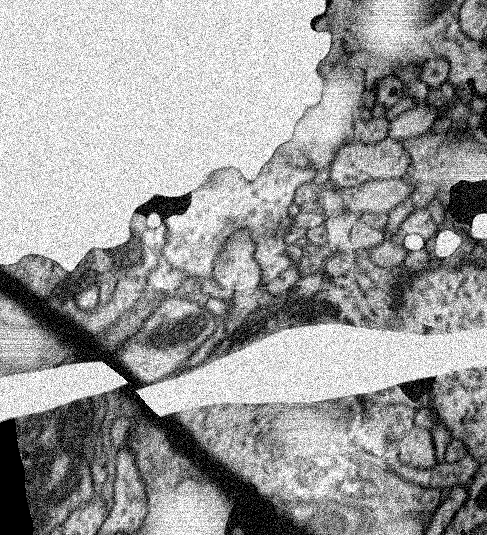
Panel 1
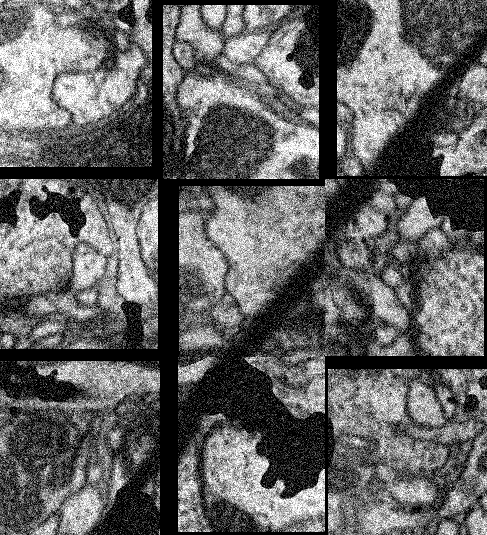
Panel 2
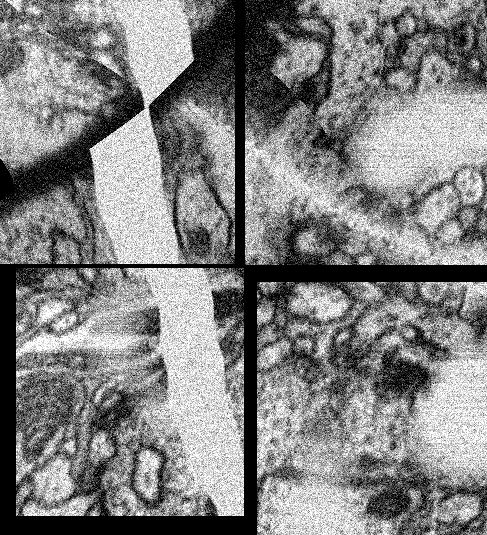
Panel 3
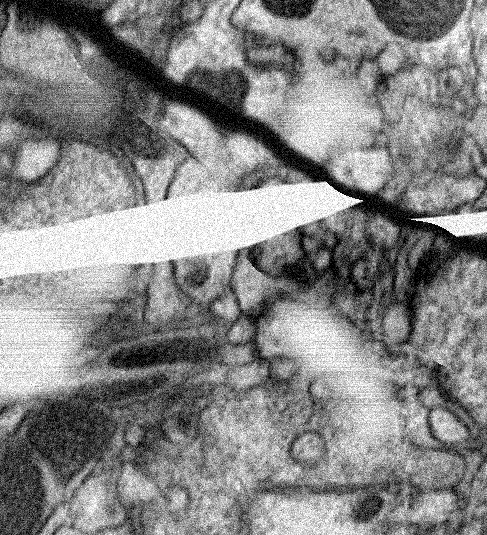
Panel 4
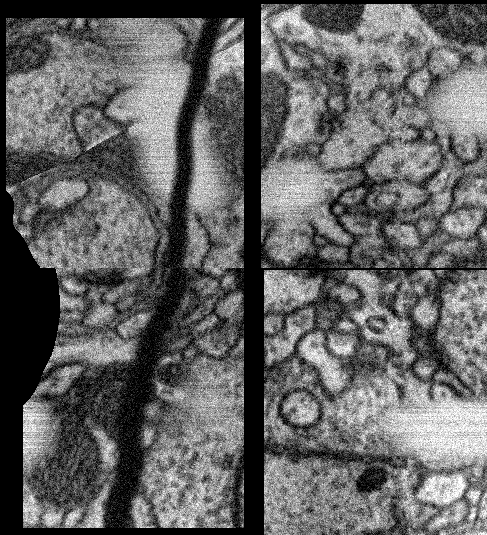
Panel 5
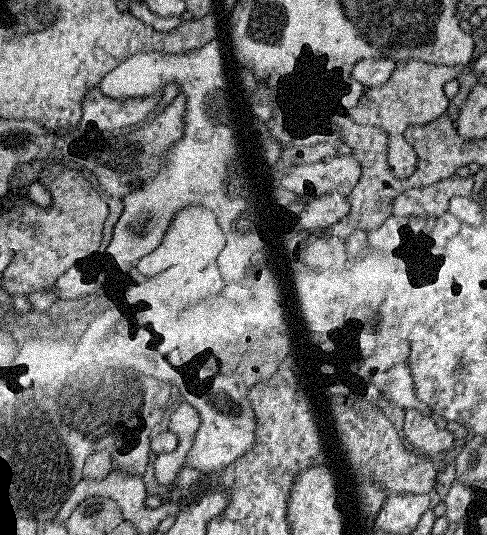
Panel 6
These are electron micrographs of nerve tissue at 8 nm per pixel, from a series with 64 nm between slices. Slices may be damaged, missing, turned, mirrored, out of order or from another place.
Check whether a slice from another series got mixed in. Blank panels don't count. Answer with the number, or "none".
none

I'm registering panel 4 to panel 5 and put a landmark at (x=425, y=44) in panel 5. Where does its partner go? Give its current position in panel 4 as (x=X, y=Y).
(x=376, y=35)

